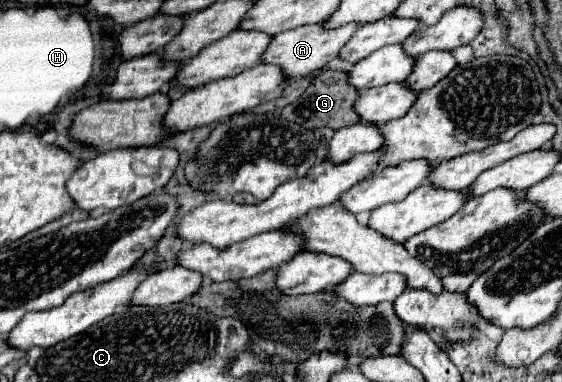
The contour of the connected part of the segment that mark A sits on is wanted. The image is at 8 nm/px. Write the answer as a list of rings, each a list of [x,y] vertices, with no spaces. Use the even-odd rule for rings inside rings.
[[[324,22],[320,24],[306,24],[282,34],[276,34],[272,38],[272,44],[268,46],[268,52],[264,54],[264,62],[274,62],[284,68],[286,78],[300,78],[300,76],[310,76],[312,72],[320,70],[326,66],[330,60],[334,60],[344,44],[352,38],[352,34],[360,28],[362,24],[344,24],[338,28],[324,28]]]

